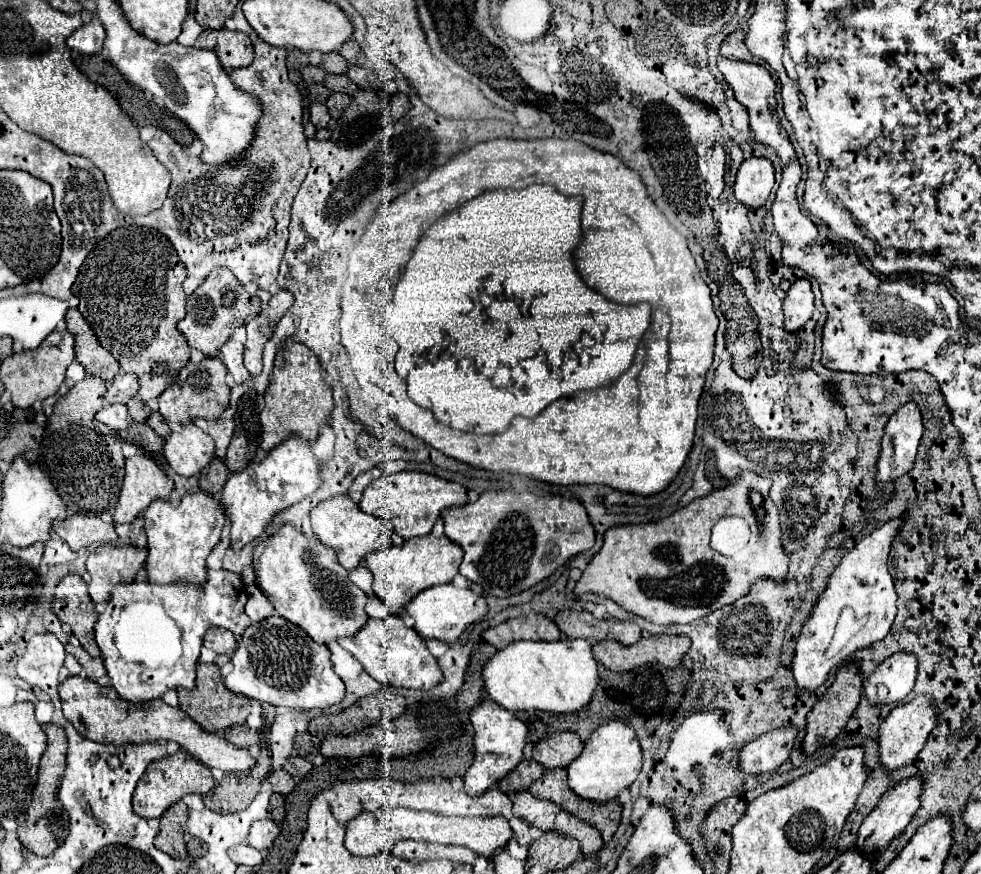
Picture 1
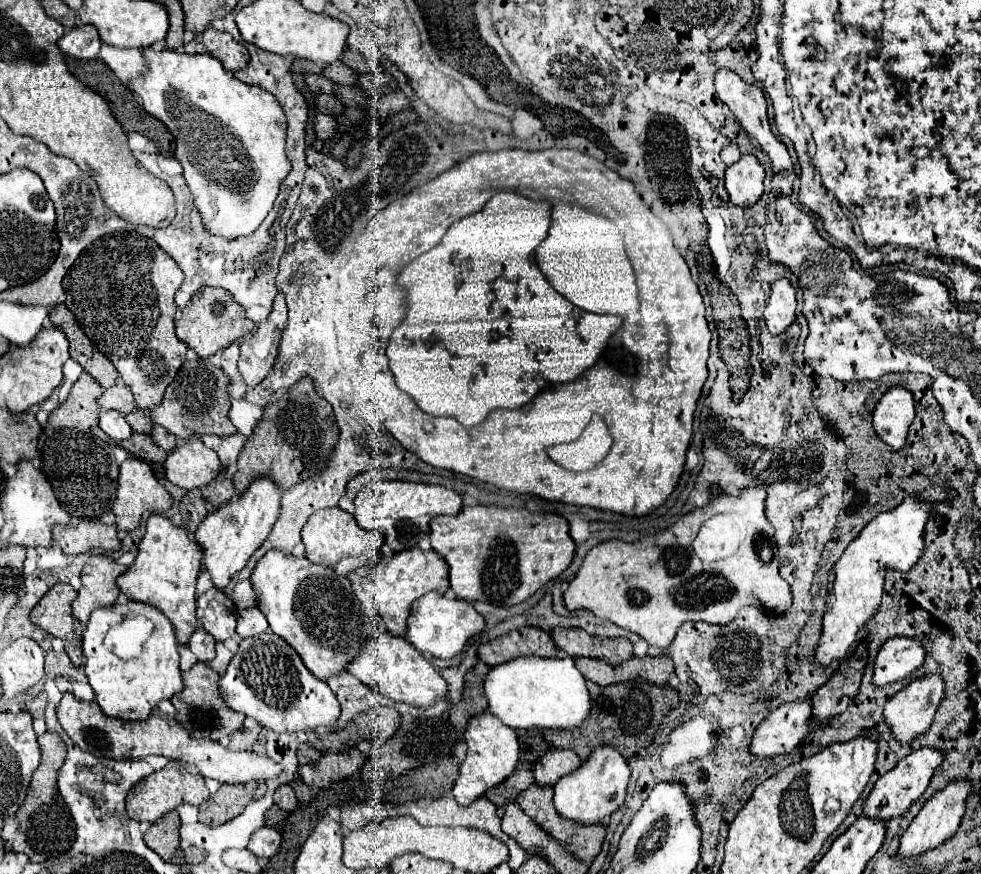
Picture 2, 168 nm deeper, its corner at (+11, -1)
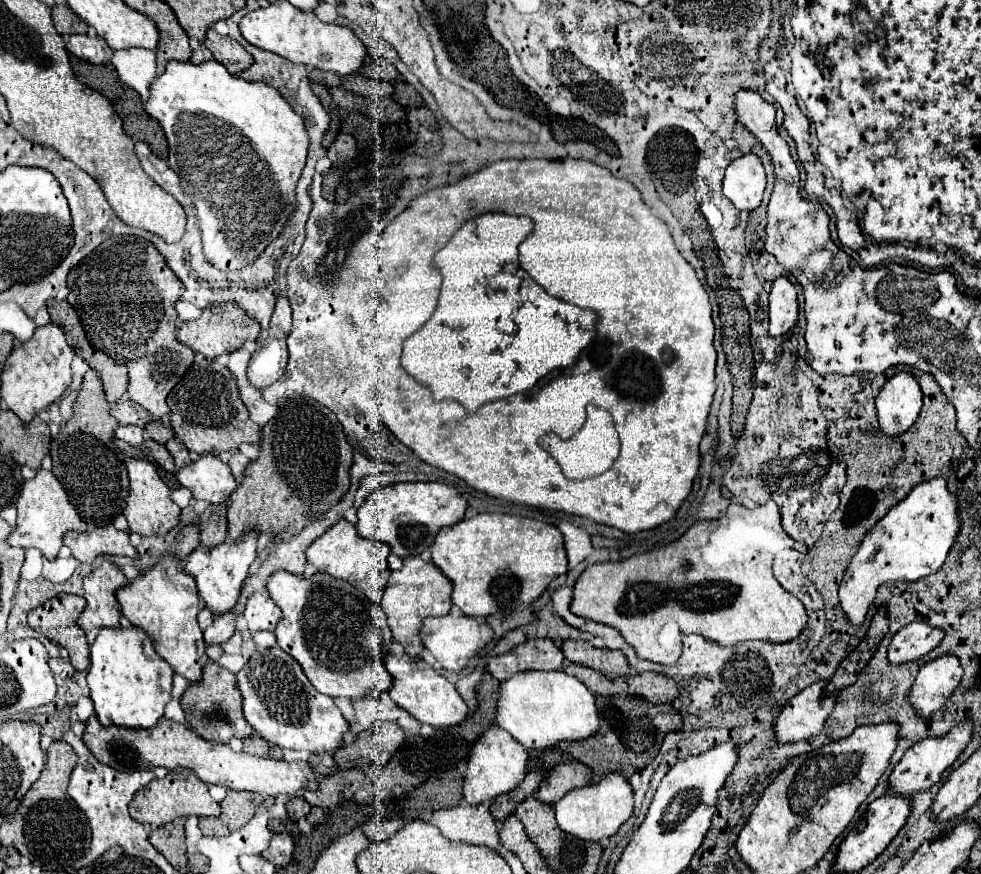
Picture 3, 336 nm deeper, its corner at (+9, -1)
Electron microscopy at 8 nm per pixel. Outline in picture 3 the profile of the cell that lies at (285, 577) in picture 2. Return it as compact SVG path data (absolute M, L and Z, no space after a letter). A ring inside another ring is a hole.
M277 569L267 581L267 591L281 609L281 621L275 627L279 647L283 647L291 657L299 661L305 675L315 685L315 689L319 689L319 693L325 693L329 697L343 695L349 699L359 699L371 689L389 691L391 685L383 685L383 657L389 651L391 631L387 627L385 613L383 617L371 613L373 603L365 597L361 589L357 589L349 581L337 579L327 573L315 573L315 577L301 577L287 573L285 569Z

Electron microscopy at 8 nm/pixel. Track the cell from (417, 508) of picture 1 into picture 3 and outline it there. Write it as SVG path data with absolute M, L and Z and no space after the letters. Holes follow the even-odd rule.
M393 483L373 491L357 509L357 531L363 537L387 543L399 557L419 555L441 527L455 525L463 519L467 501L461 493L445 483Z

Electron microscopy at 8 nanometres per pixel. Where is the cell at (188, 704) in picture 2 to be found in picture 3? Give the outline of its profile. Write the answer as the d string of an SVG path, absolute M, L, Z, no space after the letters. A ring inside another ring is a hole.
M209 661L203 667L199 683L189 683L185 693L181 695L181 707L185 711L189 727L193 727L195 733L207 741L227 743L231 737L243 739L253 733L253 727L247 725L241 711L241 697L239 691L235 689L235 675L217 665L215 661Z

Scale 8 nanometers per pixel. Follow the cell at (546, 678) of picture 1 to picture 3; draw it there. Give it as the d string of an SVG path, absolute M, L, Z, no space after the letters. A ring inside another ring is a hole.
M519 671L499 685L495 723L529 749L553 747L559 741L591 737L599 729L595 697L565 671Z

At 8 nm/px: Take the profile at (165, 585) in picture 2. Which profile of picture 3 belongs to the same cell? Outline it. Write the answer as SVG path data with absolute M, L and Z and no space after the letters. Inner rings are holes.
M165 553L155 567L143 571L137 579L117 591L121 613L141 629L151 633L157 653L173 665L173 671L183 675L187 681L199 681L201 669L207 663L203 633L197 623L199 595L195 577L181 569L181 559L173 553Z

